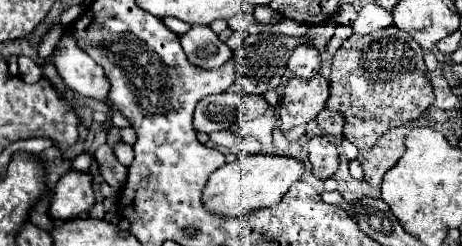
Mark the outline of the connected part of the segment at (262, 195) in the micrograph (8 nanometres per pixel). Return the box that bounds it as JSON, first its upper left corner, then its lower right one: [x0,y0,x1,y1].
[202,155,304,217]

